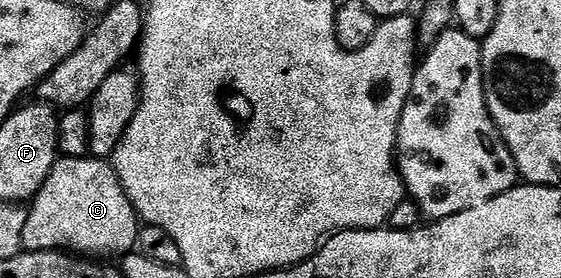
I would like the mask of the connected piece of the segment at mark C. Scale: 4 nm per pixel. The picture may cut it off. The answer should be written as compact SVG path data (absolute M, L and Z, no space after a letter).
M57 158L56 163L50 169L50 177L46 177L46 181L42 185L42 189L36 194L35 199L31 200L30 206L27 208L28 220L26 221L26 229L24 230L24 251L62 251L65 253L75 253L80 257L95 257L100 261L112 261L117 257L123 257L137 250L140 241L140 228L142 220L136 214L134 205L130 201L130 197L126 197L126 193L120 184L120 178L115 167L106 159L66 159Z

